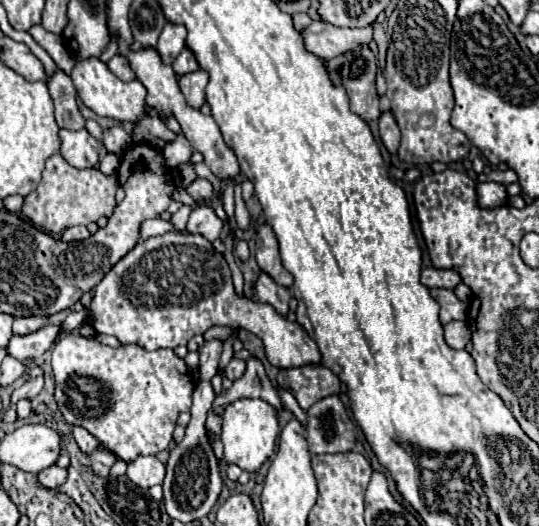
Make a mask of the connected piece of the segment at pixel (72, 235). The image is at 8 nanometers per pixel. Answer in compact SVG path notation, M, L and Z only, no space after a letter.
M72 226L62 232L64 242L80 242L80 240L86 240L88 236L90 236L90 232L86 226Z

